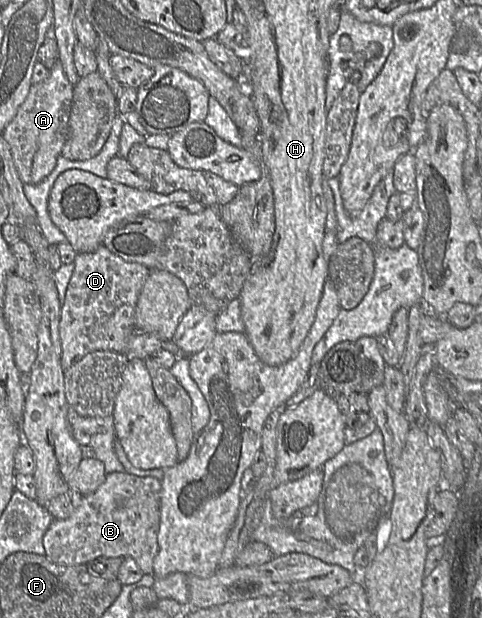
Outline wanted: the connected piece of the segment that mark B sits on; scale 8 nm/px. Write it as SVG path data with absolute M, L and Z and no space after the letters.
M127 472L107 473L105 481L96 491L83 496L68 518L52 521L43 536L44 556L51 562L62 565L86 565L100 557L131 556L144 574L151 574L153 561L159 549L161 489L161 481L154 477L137 476Z

